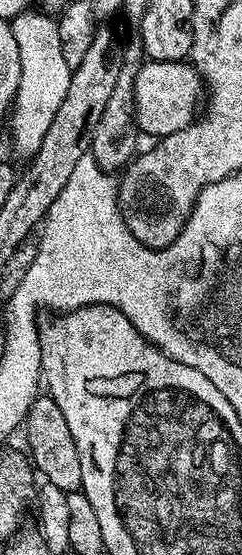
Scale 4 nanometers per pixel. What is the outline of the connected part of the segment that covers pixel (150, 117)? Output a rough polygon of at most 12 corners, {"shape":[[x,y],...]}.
{"shape":[[144,61],[135,123],[155,140],[195,121],[205,83],[190,61]]}

